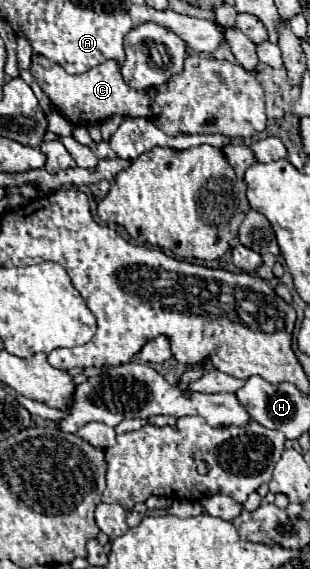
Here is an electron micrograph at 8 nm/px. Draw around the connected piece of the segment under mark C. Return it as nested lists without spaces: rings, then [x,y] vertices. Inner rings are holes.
[[[40,54],[32,56],[30,72],[36,78],[42,92],[50,98],[52,106],[74,126],[92,126],[102,124],[110,116],[124,116],[124,118],[148,118],[150,116],[150,96],[146,90],[134,90],[130,84],[124,82],[120,74],[120,64],[114,60],[106,60],[84,74],[70,76],[62,66],[42,58]]]

